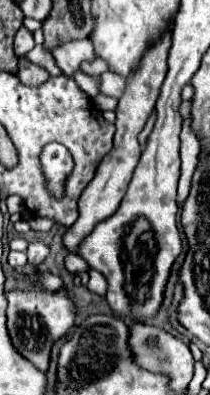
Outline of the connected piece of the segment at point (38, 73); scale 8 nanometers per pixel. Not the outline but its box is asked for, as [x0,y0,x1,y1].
[17,57,49,86]

